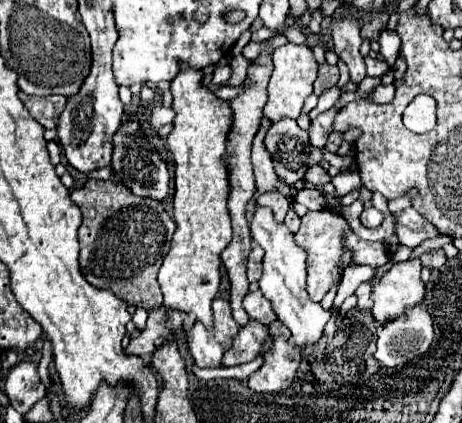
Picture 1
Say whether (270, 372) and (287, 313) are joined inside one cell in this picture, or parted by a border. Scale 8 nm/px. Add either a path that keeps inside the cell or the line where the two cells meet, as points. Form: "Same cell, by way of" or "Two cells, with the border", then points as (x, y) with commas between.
Two cells, with the border (278, 324), (286, 326), (286, 328), (289, 330), (289, 343), (291, 343), (291, 345), (301, 346), (301, 349), (303, 349)

